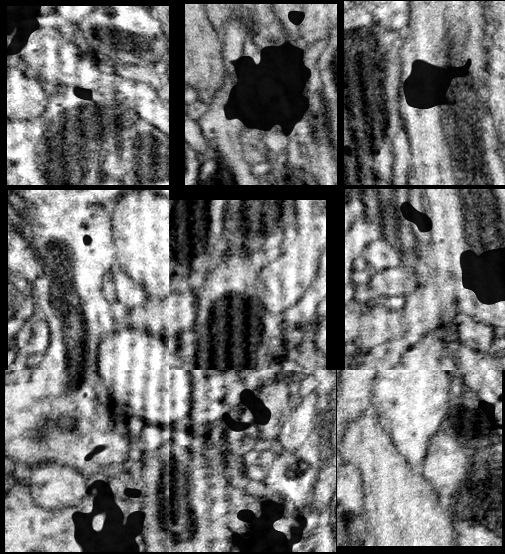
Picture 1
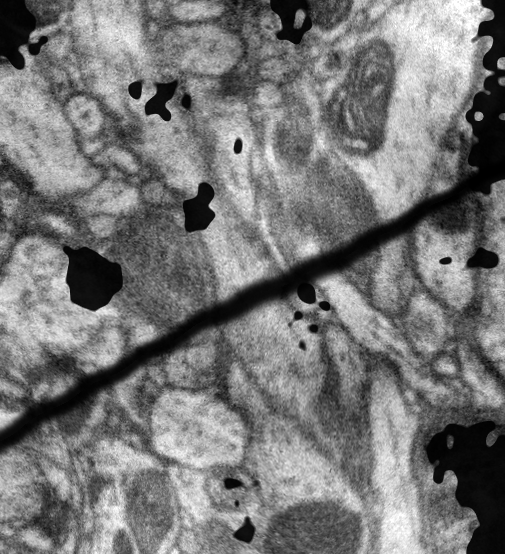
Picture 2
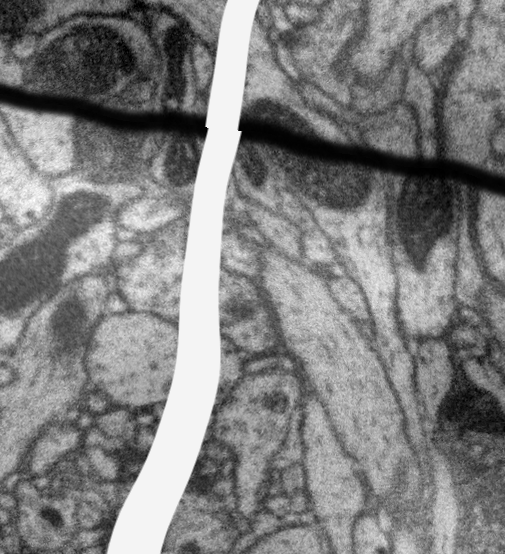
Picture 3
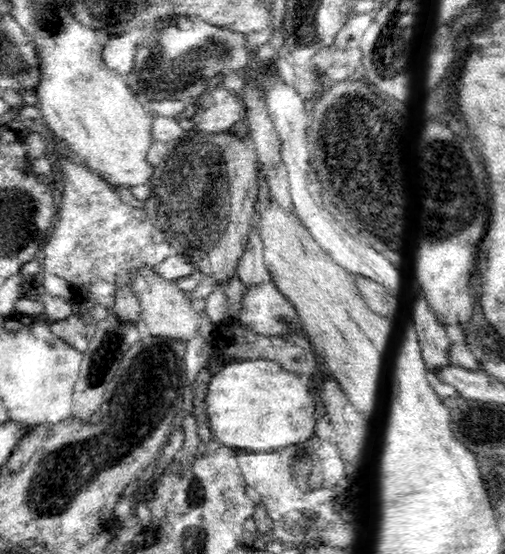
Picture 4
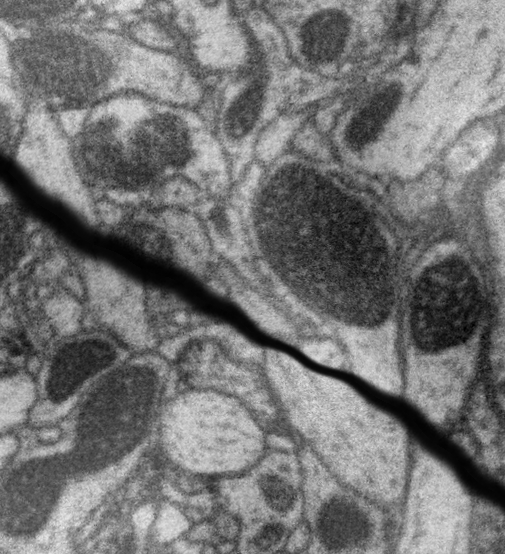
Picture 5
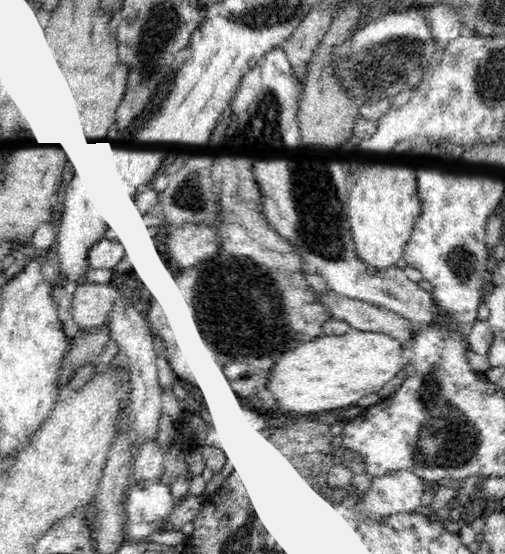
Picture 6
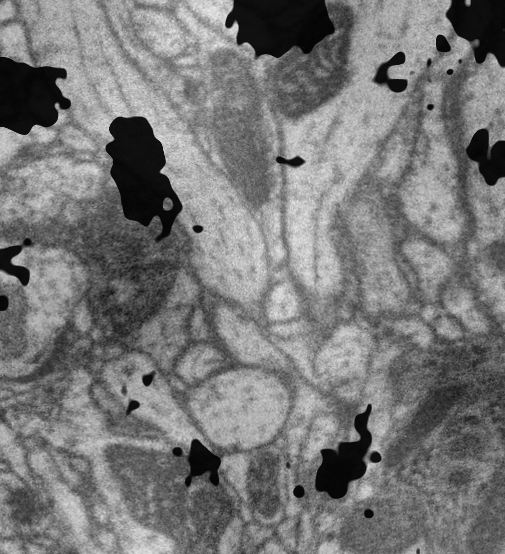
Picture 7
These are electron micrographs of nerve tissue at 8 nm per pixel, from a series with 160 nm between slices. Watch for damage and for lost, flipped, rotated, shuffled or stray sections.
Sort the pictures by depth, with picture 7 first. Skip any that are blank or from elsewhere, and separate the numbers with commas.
7, 2, 4, 5, 3, 6, 1

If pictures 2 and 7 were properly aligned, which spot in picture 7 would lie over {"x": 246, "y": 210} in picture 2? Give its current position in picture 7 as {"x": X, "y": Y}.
{"x": 207, "y": 160}

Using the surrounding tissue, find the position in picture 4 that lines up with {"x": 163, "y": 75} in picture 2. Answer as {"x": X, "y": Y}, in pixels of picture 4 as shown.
{"x": 208, "y": 27}

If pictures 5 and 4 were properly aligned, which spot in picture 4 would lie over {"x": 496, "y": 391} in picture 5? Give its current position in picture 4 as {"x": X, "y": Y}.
{"x": 499, "y": 305}

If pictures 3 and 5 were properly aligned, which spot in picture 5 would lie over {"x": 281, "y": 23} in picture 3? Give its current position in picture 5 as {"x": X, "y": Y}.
{"x": 321, "y": 80}

